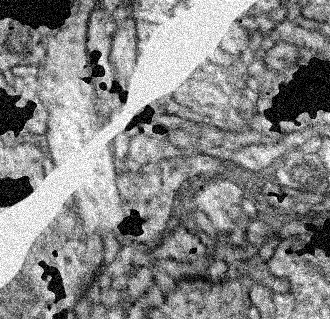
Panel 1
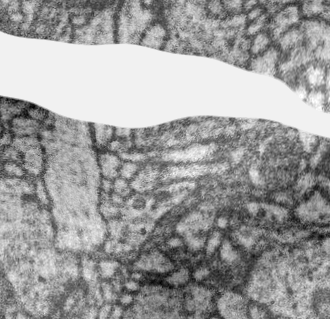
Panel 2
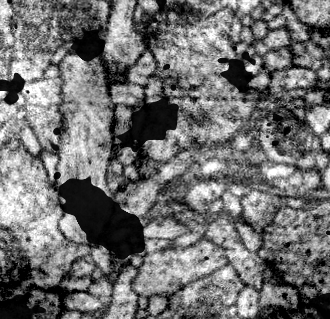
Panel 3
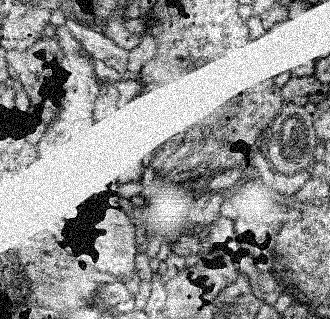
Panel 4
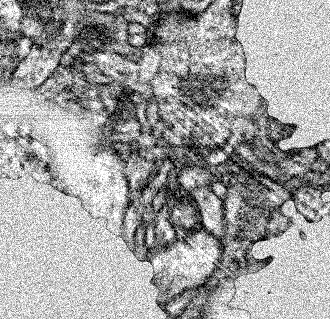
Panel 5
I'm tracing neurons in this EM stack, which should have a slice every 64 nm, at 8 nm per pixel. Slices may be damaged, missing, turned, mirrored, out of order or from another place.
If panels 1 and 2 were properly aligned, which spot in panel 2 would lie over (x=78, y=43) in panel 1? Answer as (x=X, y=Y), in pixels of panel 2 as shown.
(x=105, y=34)

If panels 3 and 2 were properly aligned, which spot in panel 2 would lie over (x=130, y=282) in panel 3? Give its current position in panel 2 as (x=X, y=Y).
(x=120, y=315)

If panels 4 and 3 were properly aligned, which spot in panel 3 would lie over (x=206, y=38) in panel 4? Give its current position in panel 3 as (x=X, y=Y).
(x=205, y=66)

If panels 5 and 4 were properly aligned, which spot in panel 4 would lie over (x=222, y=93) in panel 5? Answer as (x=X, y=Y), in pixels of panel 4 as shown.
(x=247, y=106)

